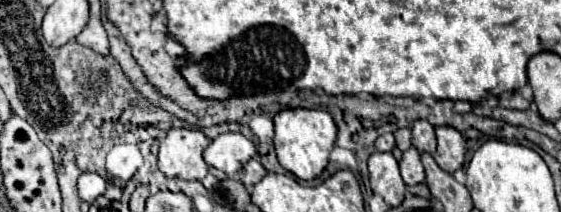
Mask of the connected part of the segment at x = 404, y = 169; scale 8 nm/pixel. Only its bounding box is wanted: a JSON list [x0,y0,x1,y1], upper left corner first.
[400,146,424,186]

